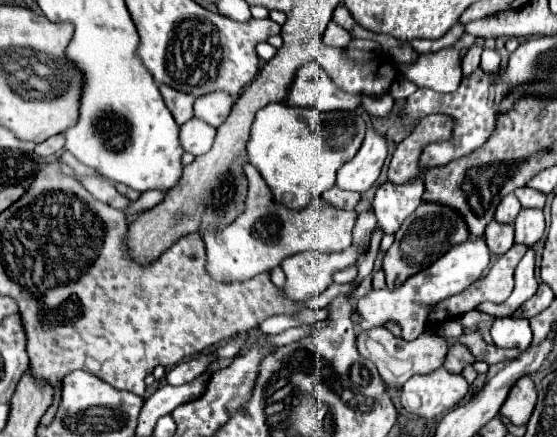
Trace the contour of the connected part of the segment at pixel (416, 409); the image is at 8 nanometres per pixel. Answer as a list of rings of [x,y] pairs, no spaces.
[[[438,368],[430,374],[416,374],[402,386],[402,408],[408,414],[434,418],[452,410],[468,392],[468,382],[460,374]]]

